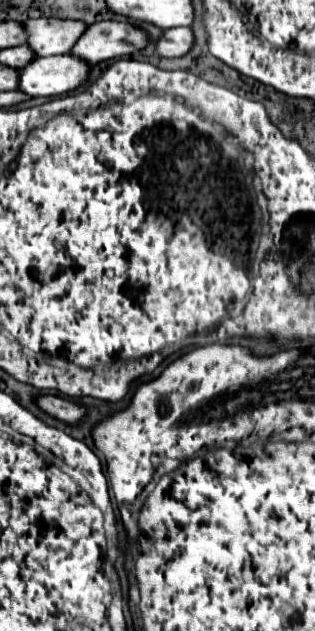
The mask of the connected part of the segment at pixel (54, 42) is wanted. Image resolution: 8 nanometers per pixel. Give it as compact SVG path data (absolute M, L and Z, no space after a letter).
M35 18L25 20L23 28L27 32L27 46L33 50L37 58L41 58L41 56L67 54L75 44L75 40L79 40L87 24L79 24L77 20Z

